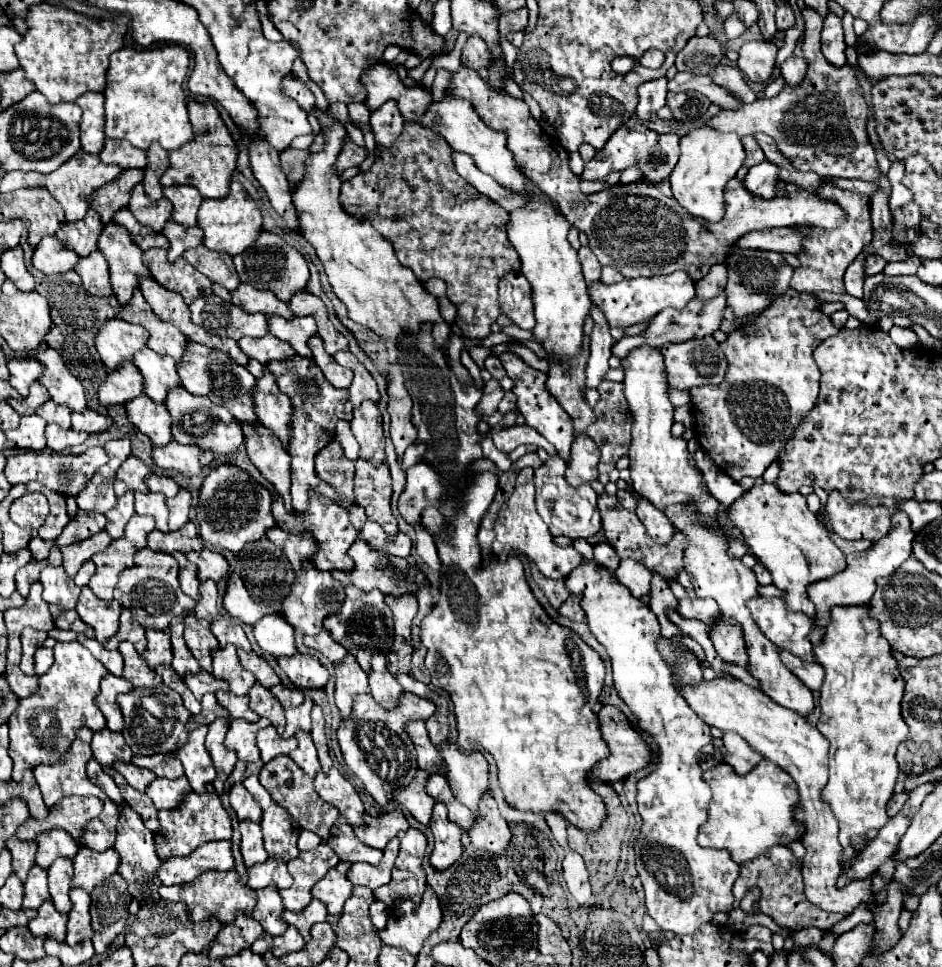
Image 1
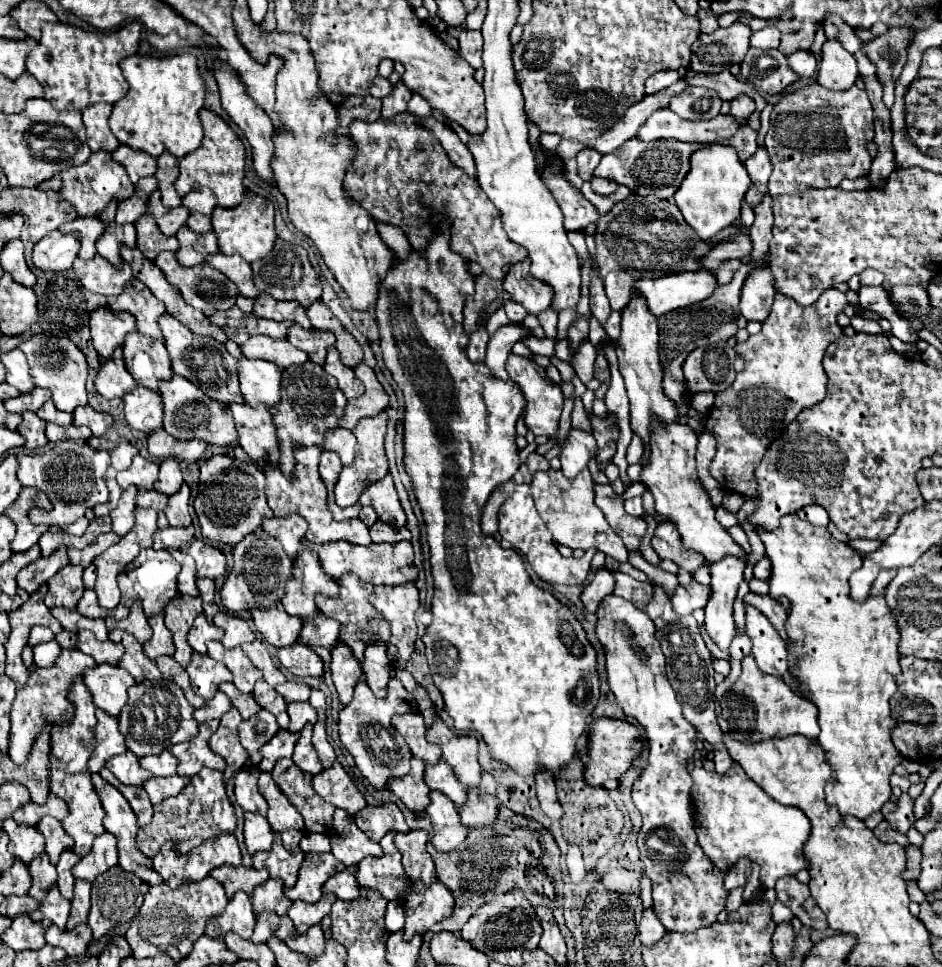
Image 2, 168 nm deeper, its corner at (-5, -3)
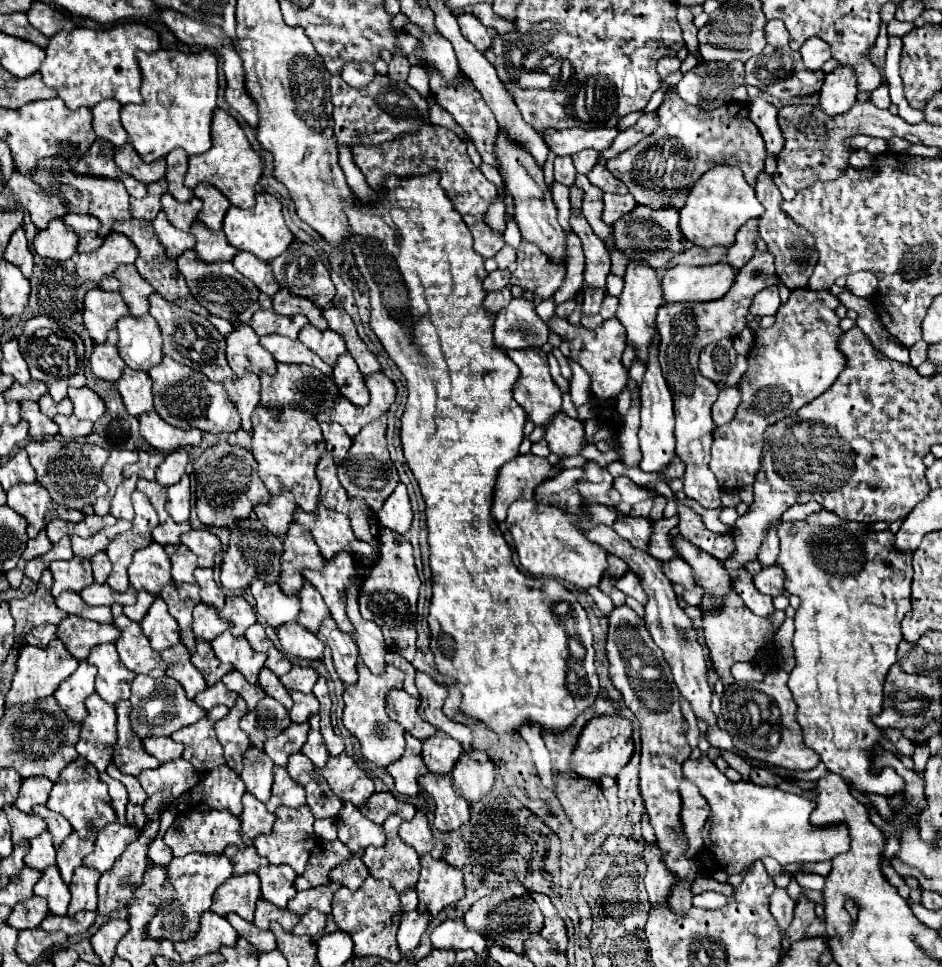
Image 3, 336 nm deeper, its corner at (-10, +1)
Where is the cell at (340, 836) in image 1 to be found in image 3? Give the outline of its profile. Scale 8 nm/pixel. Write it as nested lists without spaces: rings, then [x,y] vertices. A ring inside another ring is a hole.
[[[343,804],[341,816],[337,816],[337,826],[339,840],[349,846],[351,852],[359,852],[367,846],[385,846],[383,826],[369,822],[369,818],[365,818],[359,808],[353,808],[353,804]]]

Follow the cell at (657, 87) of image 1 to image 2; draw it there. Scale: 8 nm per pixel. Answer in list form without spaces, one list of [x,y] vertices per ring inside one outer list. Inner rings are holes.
[[[666,70],[666,72],[656,72],[654,76],[650,76],[646,80],[646,92],[658,92],[662,88],[668,88],[670,84],[674,84],[678,80],[678,72],[674,70]]]

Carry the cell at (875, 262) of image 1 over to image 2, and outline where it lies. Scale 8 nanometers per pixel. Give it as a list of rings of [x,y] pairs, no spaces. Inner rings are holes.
[[[866,268],[866,270],[860,274],[860,282],[866,284],[866,286],[882,286],[884,274],[882,274],[882,272],[876,272],[876,270],[872,270],[872,268]]]

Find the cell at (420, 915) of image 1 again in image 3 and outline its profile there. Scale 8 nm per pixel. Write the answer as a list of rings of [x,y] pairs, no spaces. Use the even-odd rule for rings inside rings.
[[[421,856],[421,876],[417,882],[419,912],[429,912],[437,916],[445,906],[461,900],[465,896],[461,870],[445,864],[445,860],[433,860],[431,856]]]

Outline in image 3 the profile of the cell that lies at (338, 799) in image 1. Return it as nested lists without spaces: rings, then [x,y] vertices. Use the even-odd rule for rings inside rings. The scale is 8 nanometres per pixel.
[[[345,754],[335,758],[331,756],[321,774],[335,796],[339,796],[343,802],[353,802],[357,808],[361,808],[375,792],[373,780],[357,766],[353,758]]]

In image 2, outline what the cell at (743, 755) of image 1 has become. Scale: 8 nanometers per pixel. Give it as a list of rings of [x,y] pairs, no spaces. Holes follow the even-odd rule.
[[[654,588],[654,596],[646,606],[648,616],[656,624],[656,638],[662,644],[662,652],[666,656],[666,672],[668,680],[678,694],[678,700],[684,708],[684,718],[700,732],[700,738],[710,742],[713,746],[715,770],[720,774],[726,774],[734,761],[722,742],[722,730],[716,720],[716,698],[714,698],[714,668],[710,652],[698,632],[698,624],[694,616],[678,616],[672,610],[670,598],[664,594],[662,588]]]

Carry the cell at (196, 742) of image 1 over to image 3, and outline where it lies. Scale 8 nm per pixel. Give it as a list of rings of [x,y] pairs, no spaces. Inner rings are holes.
[[[215,706],[207,712],[207,716],[203,720],[199,720],[197,724],[191,724],[189,728],[181,728],[181,730],[173,732],[173,736],[171,736],[173,740],[185,744],[183,758],[189,760],[193,764],[193,768],[197,768],[197,772],[201,772],[201,774],[225,764],[223,748],[215,736],[213,726],[227,712],[229,712],[229,708]]]

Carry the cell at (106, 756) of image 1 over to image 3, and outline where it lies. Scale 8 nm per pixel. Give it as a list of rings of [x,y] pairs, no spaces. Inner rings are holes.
[[[93,694],[85,700],[87,718],[81,724],[81,738],[77,742],[77,752],[89,760],[99,772],[105,772],[113,758],[115,746],[115,706],[105,704],[101,696]]]

